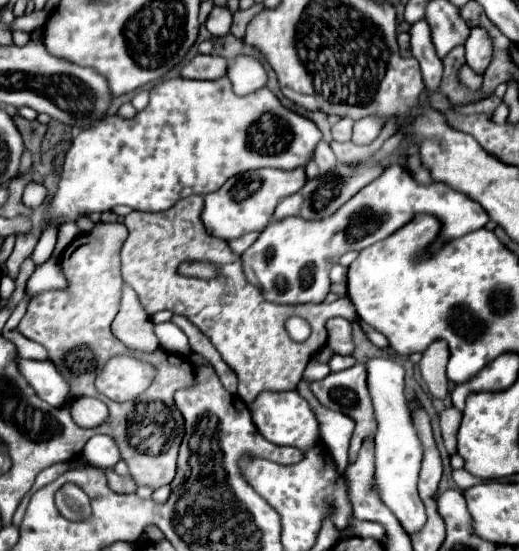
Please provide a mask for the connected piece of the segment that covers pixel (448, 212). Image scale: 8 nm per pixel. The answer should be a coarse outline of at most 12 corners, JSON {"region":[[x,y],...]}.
{"region":[[387,167],[323,221],[269,223],[241,255],[279,305],[323,303],[329,267],[415,215],[428,253],[489,215],[443,183]]}

